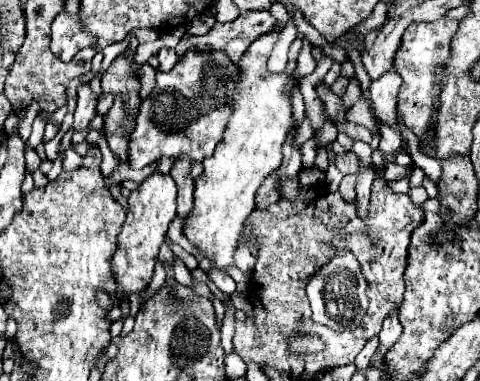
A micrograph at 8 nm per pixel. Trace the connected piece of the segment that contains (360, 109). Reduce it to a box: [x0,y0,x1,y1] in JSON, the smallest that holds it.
[346,95,380,150]

